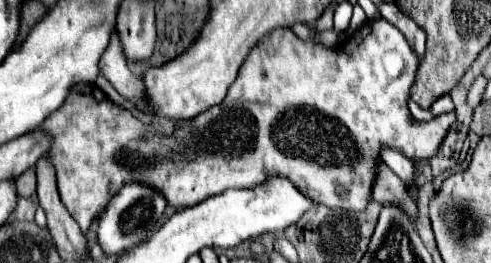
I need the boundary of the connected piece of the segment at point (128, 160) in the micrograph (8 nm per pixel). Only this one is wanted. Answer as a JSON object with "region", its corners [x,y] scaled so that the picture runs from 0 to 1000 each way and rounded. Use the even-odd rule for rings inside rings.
{"region":[[[780,72],[739,95],[703,156],[703,179],[625,163],[601,141],[593,110],[560,110],[507,202],[454,392],[426,407],[393,452],[369,460],[348,513],[328,513],[291,475],[263,422],[238,407],[198,323],[153,323],[128,399],[86,471],[104,513],[100,582],[116,643],[124,764],[165,878],[177,886],[255,688],[299,696],[320,719],[348,787],[373,795],[401,779],[426,741],[446,741],[458,719],[519,719],[552,673],[580,673],[642,772],[739,810],[760,741],[776,567],[809,567],[845,612],[874,612],[890,589],[914,483],[931,460],[927,422],[902,430],[874,468],[849,460],[837,437],[829,392],[849,262],[853,217],[845,217],[845,194],[833,186],[813,110]],[[707,506],[723,551],[707,551]]]}

